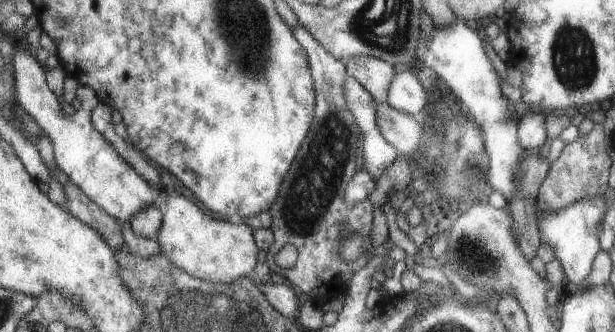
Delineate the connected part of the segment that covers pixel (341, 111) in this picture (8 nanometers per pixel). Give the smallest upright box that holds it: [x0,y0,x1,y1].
[264,25,374,302]

